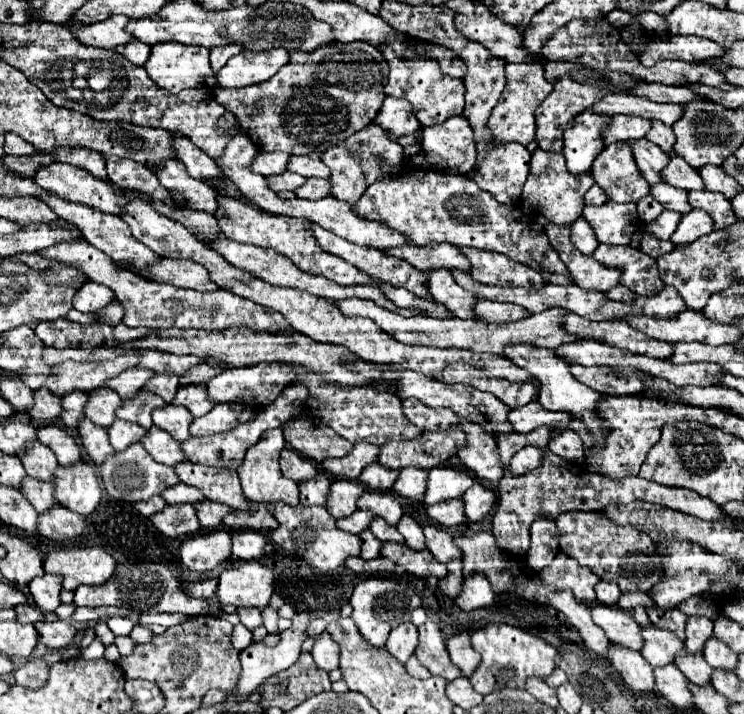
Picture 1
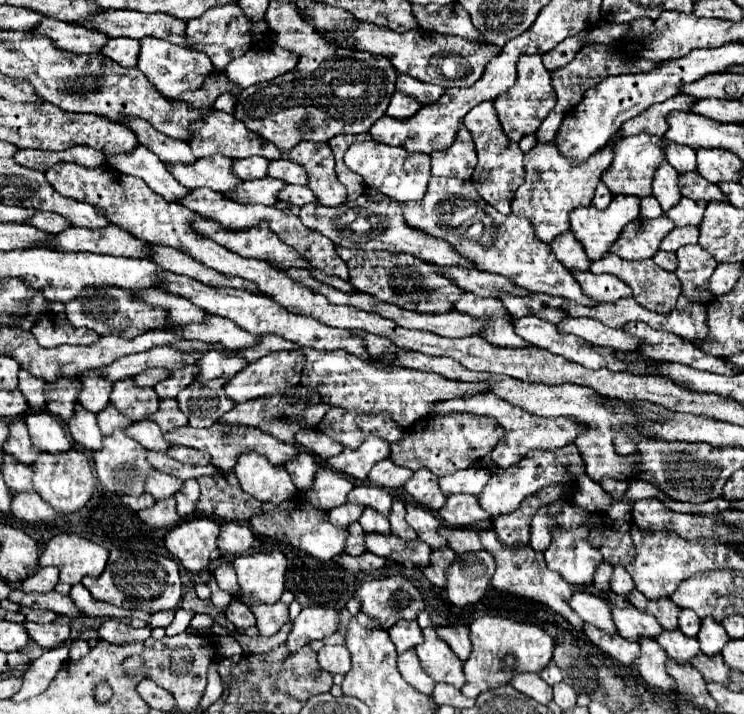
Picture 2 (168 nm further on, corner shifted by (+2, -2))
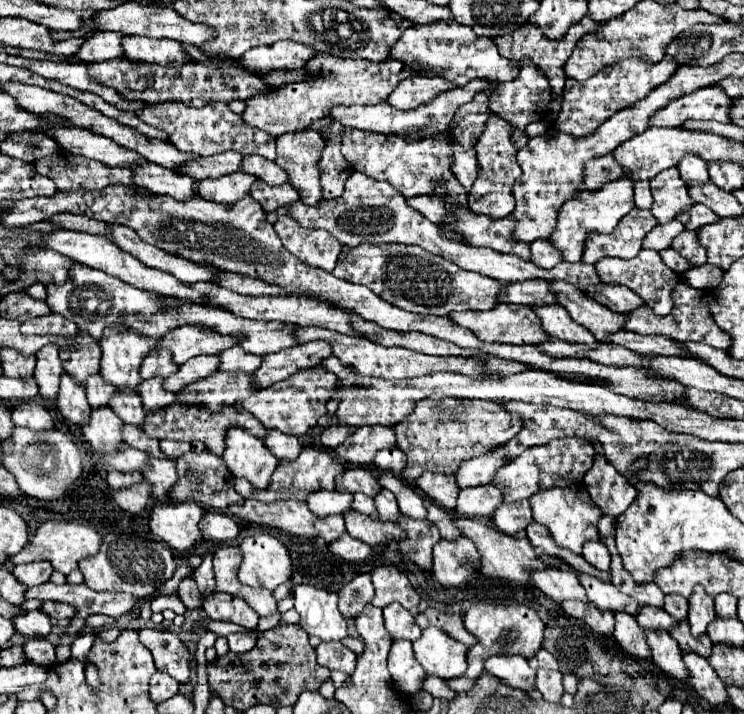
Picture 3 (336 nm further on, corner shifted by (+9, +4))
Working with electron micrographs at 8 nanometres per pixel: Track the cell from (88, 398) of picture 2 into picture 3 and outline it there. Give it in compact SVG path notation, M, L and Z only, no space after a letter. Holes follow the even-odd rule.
M84 332L74 340L78 342L78 346L72 350L60 350L60 360L66 374L70 374L78 384L86 386L86 380L100 370L100 344Z

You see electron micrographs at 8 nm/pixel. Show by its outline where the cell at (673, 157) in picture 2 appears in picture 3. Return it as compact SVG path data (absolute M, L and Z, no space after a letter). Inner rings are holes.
M688 154L688 158L682 158L678 162L678 170L680 170L680 176L686 184L692 184L692 182L706 182L708 180L708 168L706 168L706 162L696 158L696 154Z

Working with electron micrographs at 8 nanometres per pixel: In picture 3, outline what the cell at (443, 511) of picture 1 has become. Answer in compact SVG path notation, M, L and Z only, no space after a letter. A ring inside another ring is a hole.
M494 484L462 488L458 494L458 504L454 508L456 516L492 516L500 504L500 490Z

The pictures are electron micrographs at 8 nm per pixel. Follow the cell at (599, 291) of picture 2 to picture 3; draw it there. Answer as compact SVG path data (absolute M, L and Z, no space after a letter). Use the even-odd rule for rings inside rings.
M600 282L596 286L586 286L586 294L592 296L596 302L600 302L600 304L604 304L610 310L620 312L620 314L626 314L626 312L634 310L636 306L644 304L626 286L608 286L606 282Z

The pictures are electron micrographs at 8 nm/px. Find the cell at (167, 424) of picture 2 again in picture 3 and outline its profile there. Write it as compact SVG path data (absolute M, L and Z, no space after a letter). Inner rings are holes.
M162 378L142 380L140 386L138 386L138 394L142 398L142 404L144 404L146 412L158 412L158 410L170 406L176 400L176 394L166 392L162 388Z

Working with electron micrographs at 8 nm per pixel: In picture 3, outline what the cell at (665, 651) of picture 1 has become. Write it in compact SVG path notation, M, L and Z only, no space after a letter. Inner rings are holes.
M582 574L580 576L580 582L582 586L586 588L586 594L588 594L588 600L598 606L600 610L608 610L608 612L626 612L626 614L632 614L636 616L640 612L640 606L634 598L618 592L618 588L610 582L602 582L594 576L588 576L588 574Z

